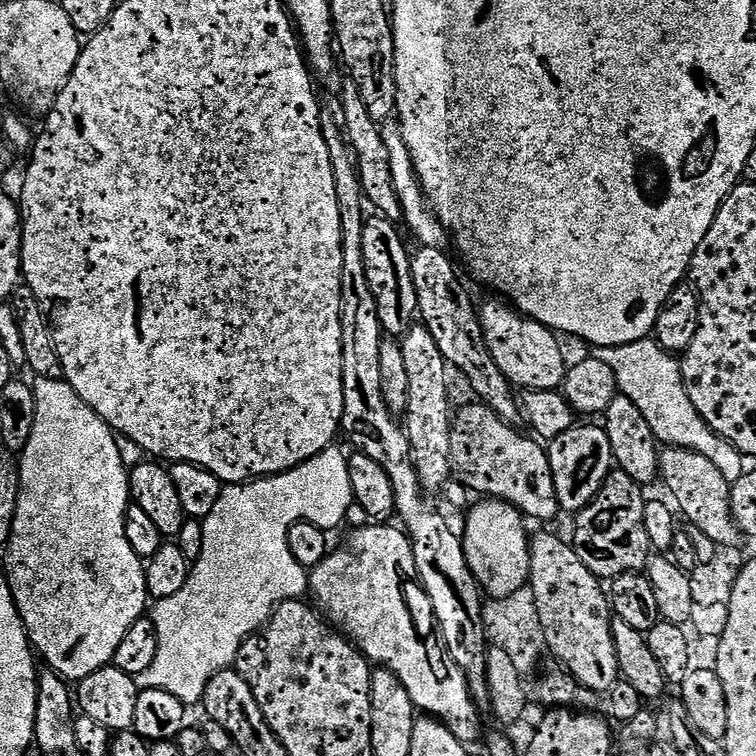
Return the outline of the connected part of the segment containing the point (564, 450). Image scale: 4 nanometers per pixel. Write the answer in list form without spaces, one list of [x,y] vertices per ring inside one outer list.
[[[577,424],[547,445],[551,473],[554,474],[555,496],[563,513],[578,514],[590,504],[613,471],[615,460],[609,435],[601,425]]]

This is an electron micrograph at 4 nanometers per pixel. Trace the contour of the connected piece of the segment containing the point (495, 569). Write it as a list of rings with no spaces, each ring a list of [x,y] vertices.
[[[484,498],[467,509],[468,521],[462,528],[466,562],[481,589],[492,598],[512,598],[516,595],[516,519],[513,504],[504,500]]]

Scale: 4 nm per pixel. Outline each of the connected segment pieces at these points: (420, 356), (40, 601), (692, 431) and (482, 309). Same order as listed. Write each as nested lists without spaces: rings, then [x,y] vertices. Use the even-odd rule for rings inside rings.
[[[413,326],[399,343],[409,382],[409,398],[403,415],[408,418],[406,431],[412,451],[412,463],[416,465],[416,473],[423,488],[440,490],[449,482],[454,472],[450,456],[450,434],[454,419],[454,407],[452,408],[452,400],[448,397],[450,365],[444,360],[441,350],[438,350],[438,344],[430,330],[424,326]]]
[[[37,379],[34,384],[37,417],[34,418],[33,433],[24,450],[19,453],[20,465],[20,489],[18,490],[18,506],[12,533],[6,545],[8,551],[8,585],[12,591],[14,602],[18,606],[18,614],[24,623],[24,629],[28,631],[28,638],[32,641],[32,647],[42,657],[47,667],[53,668],[60,676],[65,678],[83,678],[94,674],[94,670],[102,670],[109,667],[115,658],[115,651],[121,645],[130,630],[141,617],[145,615],[150,604],[148,587],[146,586],[146,564],[138,554],[134,554],[134,546],[130,546],[130,538],[126,538],[126,514],[130,503],[130,468],[124,465],[124,456],[120,453],[121,441],[117,433],[113,432],[88,403],[68,385],[67,380]]]
[[[645,338],[617,348],[595,349],[594,356],[614,370],[619,395],[630,398],[630,402],[642,410],[646,422],[650,422],[650,430],[654,430],[661,445],[673,448],[697,447],[696,424],[701,423],[701,418],[698,410],[694,410],[694,402],[690,402],[690,394],[686,394],[680,360],[673,353],[667,352],[655,339]]]
[[[491,299],[484,305],[479,305],[480,324],[485,334],[486,346],[510,384],[520,390],[559,389],[564,383],[566,363],[564,364],[564,352],[556,341],[559,340],[557,333],[516,311],[503,299]]]

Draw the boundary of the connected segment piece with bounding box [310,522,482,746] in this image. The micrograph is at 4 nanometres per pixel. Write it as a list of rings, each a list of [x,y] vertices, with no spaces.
[[[371,522],[364,528],[353,527],[345,538],[341,548],[333,547],[322,562],[318,562],[310,572],[310,596],[317,600],[319,611],[355,647],[361,656],[373,665],[388,668],[401,680],[402,686],[410,696],[416,710],[429,716],[435,716],[458,738],[465,746],[480,736],[481,709],[477,708],[472,700],[466,678],[458,666],[446,659],[446,649],[439,635],[424,637],[420,628],[437,627],[436,617],[427,599],[420,598],[417,604],[412,604],[410,596],[400,596],[400,588],[409,594],[421,591],[419,579],[412,577],[412,563],[414,563],[414,550],[408,538],[407,531],[399,527],[391,528],[388,522]]]

